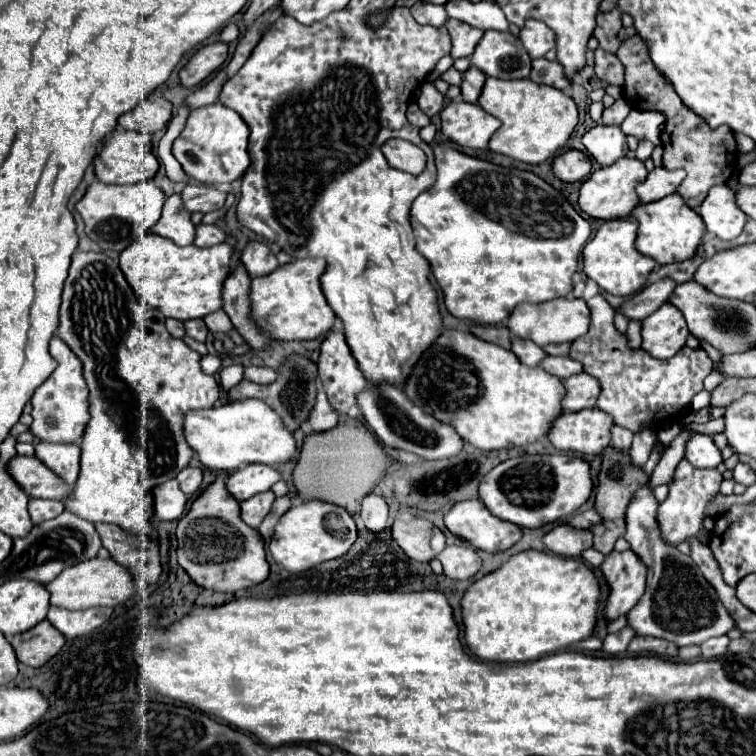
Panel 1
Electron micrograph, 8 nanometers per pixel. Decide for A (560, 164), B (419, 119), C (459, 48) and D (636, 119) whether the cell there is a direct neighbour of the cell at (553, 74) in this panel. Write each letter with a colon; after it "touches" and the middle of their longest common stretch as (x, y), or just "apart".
A: apart
B: apart
C: apart
D: apart

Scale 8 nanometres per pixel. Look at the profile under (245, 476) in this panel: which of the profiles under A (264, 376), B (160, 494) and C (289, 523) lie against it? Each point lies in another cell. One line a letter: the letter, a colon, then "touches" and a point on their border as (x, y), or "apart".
A: apart
B: apart
C: apart

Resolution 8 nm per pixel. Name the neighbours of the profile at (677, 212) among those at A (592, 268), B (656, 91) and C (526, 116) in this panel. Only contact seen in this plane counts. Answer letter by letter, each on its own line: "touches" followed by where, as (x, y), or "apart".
A: touches (634, 243)
B: touches (685, 202)
C: apart

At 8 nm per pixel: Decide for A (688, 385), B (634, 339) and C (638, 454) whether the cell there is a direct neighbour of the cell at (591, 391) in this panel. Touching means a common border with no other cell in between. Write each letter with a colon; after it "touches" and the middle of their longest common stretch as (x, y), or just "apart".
A: touches (598, 383)
B: apart
C: apart

